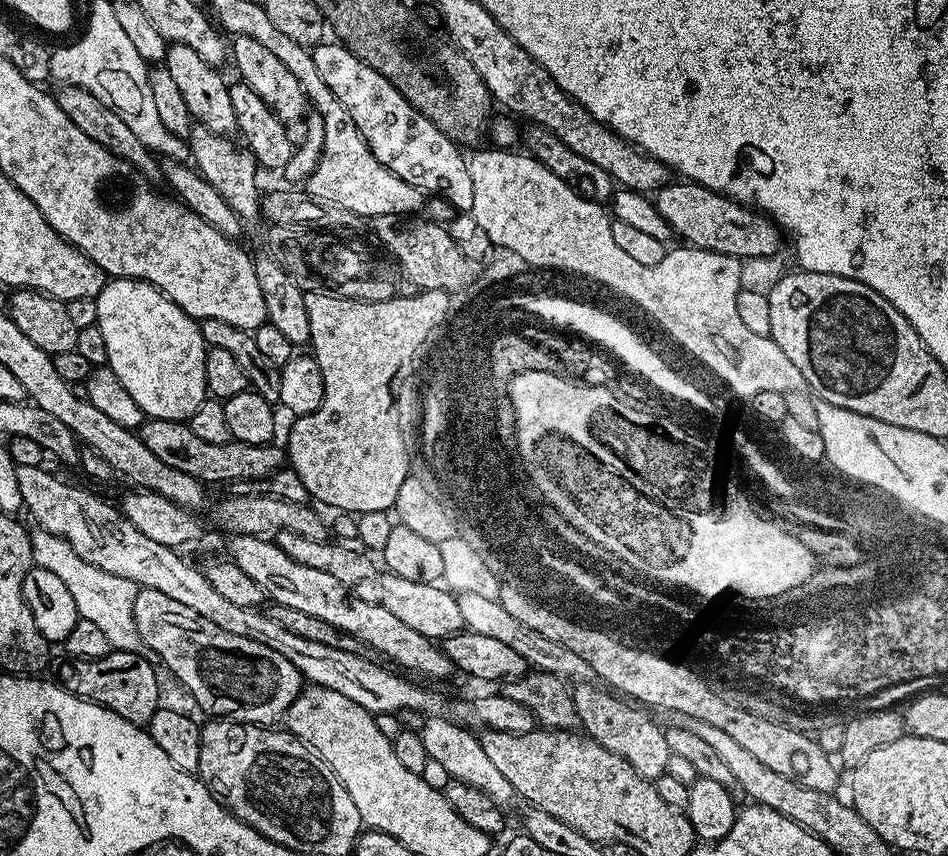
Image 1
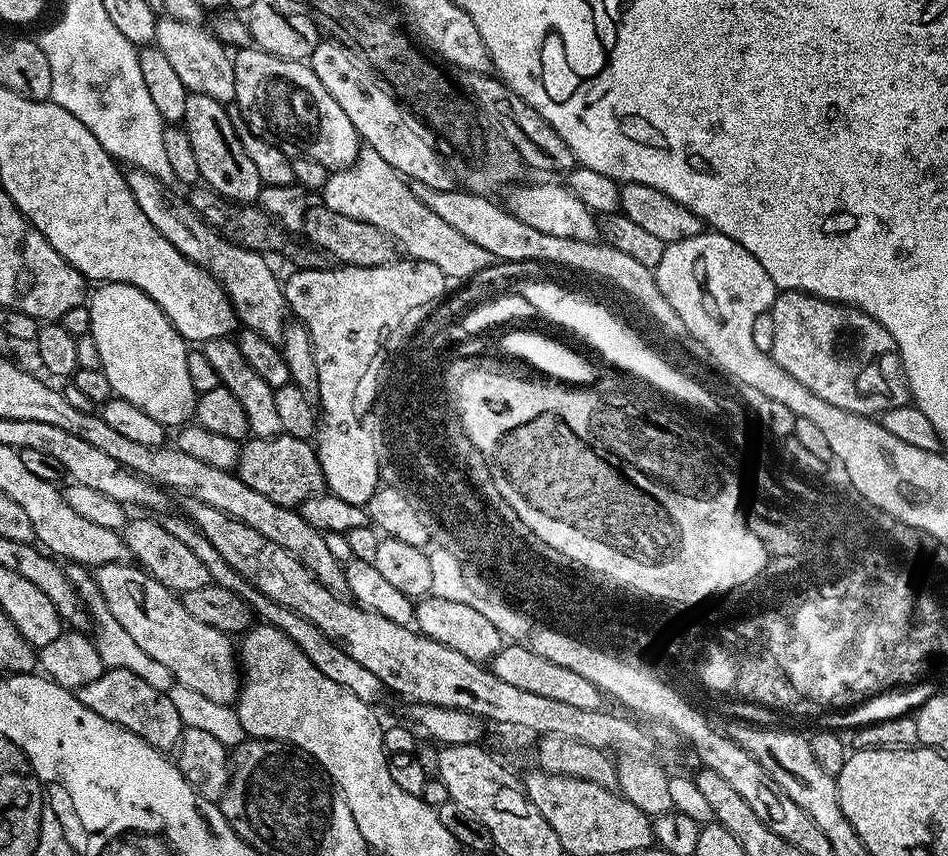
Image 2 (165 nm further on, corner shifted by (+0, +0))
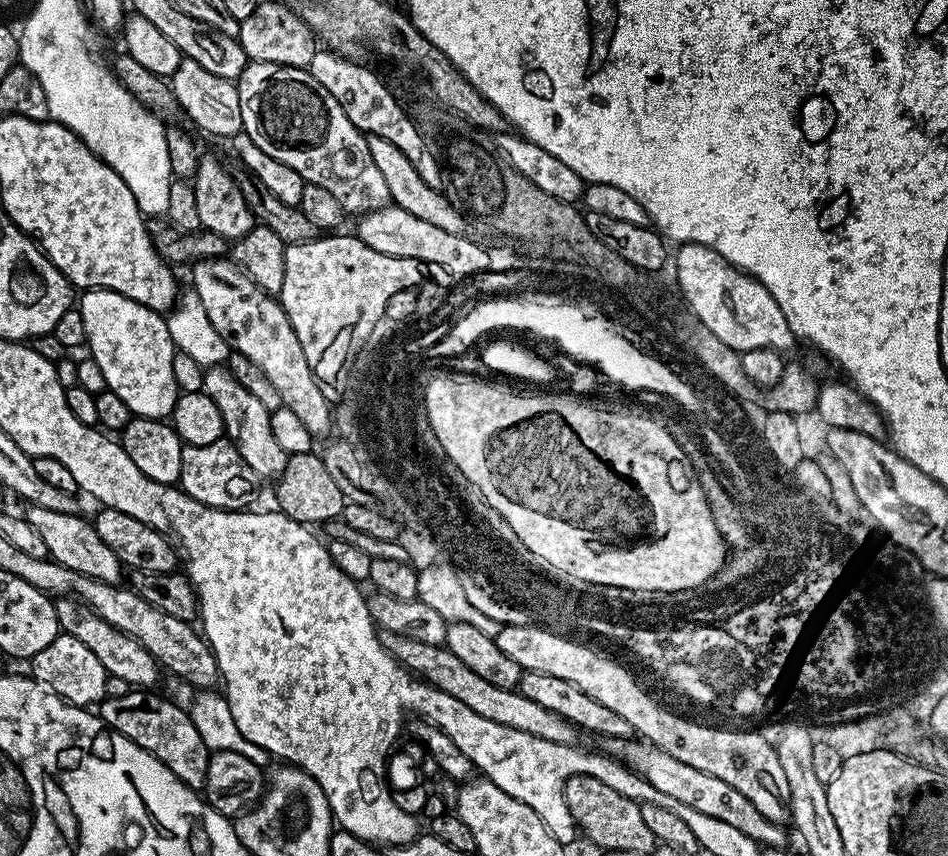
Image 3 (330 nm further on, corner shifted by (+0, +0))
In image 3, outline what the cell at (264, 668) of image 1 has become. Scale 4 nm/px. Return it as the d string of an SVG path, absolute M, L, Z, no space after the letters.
M28 504L26 510L27 520L32 523L34 530L38 530L42 542L46 542L48 555L55 563L106 584L121 583L122 565L118 554L114 554L114 550L110 550L110 546L98 538L98 530L91 519L83 520L76 512L58 514L58 510L46 510L37 504Z

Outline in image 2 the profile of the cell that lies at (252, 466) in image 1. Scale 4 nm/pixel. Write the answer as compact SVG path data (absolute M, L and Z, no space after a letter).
M283 434L270 440L245 439L240 450L240 463L234 471L246 486L250 486L250 490L258 490L258 494L266 494L270 502L278 502L287 508L296 508L325 487L315 447L302 438Z

